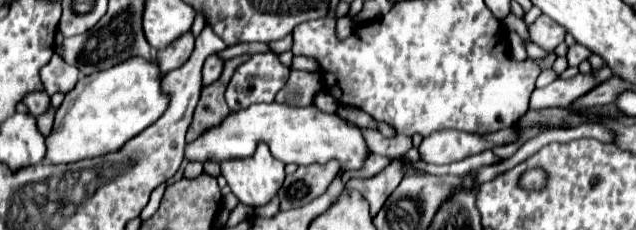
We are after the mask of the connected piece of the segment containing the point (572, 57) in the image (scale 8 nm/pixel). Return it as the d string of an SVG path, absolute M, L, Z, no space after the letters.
M575 43L575 45L571 45L569 47L569 51L567 51L567 63L569 65L573 65L573 67L577 67L583 59L587 59L591 55L591 51L587 51L587 47L583 47L581 43Z

